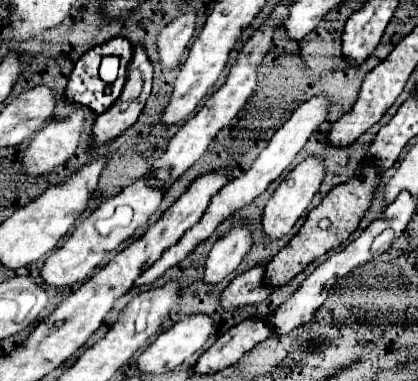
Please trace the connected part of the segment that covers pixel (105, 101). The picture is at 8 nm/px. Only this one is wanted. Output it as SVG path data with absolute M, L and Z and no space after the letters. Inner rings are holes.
M103 44L85 52L69 76L69 84L67 84L67 92L65 92L67 98L93 108L97 114L107 110L119 98L119 94L123 90L123 84L127 78L125 72L127 72L131 54L133 54L133 50L103 50ZM105 54L115 54L121 58L119 76L113 84L107 84L99 78L101 56L105 56Z

